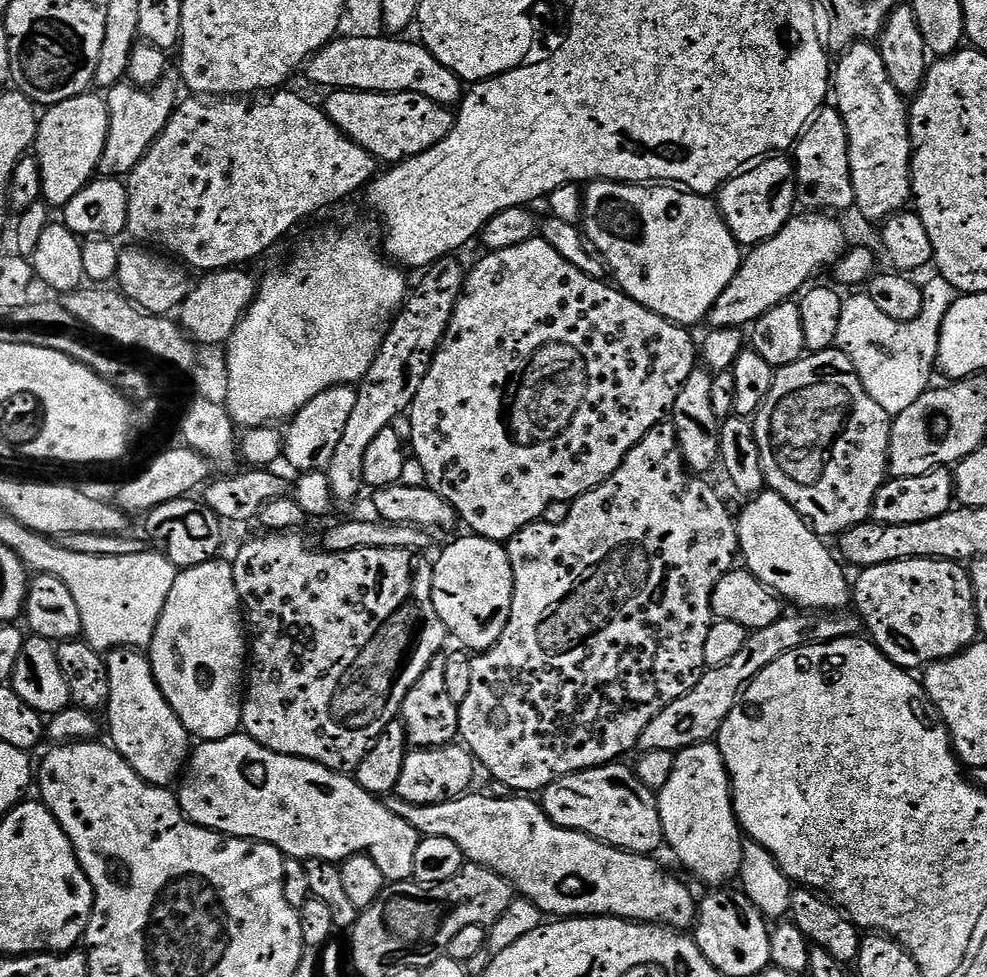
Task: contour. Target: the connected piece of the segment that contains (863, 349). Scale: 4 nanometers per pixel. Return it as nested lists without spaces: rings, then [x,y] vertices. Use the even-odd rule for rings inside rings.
[[[936,274],[933,277],[929,284],[923,285],[922,314],[918,314],[918,318],[910,322],[902,322],[890,318],[890,314],[882,314],[882,310],[878,310],[878,306],[866,294],[852,297],[849,295],[842,306],[842,318],[838,318],[838,338],[835,347],[850,358],[866,394],[870,394],[870,398],[874,398],[874,402],[878,402],[878,406],[882,406],[882,410],[886,410],[893,418],[900,416],[902,410],[914,406],[914,402],[918,402],[918,398],[922,398],[922,394],[928,391],[933,383],[932,372],[934,373],[936,368],[938,340],[950,306],[958,295],[944,276]]]

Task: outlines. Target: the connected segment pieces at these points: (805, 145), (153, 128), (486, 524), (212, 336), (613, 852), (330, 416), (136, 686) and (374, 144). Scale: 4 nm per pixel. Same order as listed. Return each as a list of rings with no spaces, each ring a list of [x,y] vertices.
[[[825,106],[812,117],[804,135],[794,145],[795,152],[796,199],[801,209],[812,214],[840,214],[843,208],[851,209],[855,205],[848,157],[848,131],[835,107]]]
[[[169,74],[160,80],[152,88],[140,88],[136,84],[131,82],[121,82],[115,84],[113,88],[107,89],[106,99],[108,101],[108,117],[110,118],[110,126],[108,127],[108,133],[106,134],[106,150],[102,150],[102,158],[100,159],[100,166],[98,169],[99,175],[104,178],[126,178],[134,170],[134,166],[138,166],[138,162],[142,162],[144,155],[150,150],[150,146],[159,138],[162,134],[162,130],[166,130],[166,126],[170,122],[173,112],[176,110],[178,103],[178,95],[176,96],[176,84],[178,88],[178,80],[175,75]]]
[[[533,238],[522,242],[518,246],[510,246],[506,250],[498,250],[497,252],[488,252],[484,257],[473,266],[472,272],[467,273],[464,281],[464,288],[460,292],[460,297],[456,299],[456,312],[450,318],[446,334],[442,338],[439,348],[436,349],[436,356],[432,360],[430,370],[426,374],[426,378],[422,378],[422,387],[418,390],[418,394],[414,398],[410,409],[410,417],[412,416],[412,440],[410,436],[410,452],[422,466],[424,471],[424,482],[427,487],[433,488],[446,502],[450,502],[450,506],[456,512],[457,517],[465,524],[469,533],[481,536],[487,540],[497,542],[507,542],[514,538],[514,534],[518,534],[518,530],[522,530],[526,526],[537,523],[543,517],[544,511],[552,502],[571,502],[577,500],[579,496],[585,496],[590,490],[594,490],[601,484],[603,480],[609,480],[614,474],[614,470],[618,470],[618,466],[622,466],[622,462],[626,458],[626,454],[630,454],[630,450],[634,450],[634,446],[638,446],[638,442],[642,442],[642,438],[646,438],[646,434],[654,426],[665,423],[666,417],[671,413],[674,402],[680,393],[680,385],[686,382],[686,378],[690,378],[692,369],[698,364],[698,344],[692,341],[692,336],[687,327],[675,324],[674,321],[660,316],[657,312],[650,311],[646,306],[642,306],[638,301],[631,300],[625,292],[620,291],[619,287],[613,286],[604,280],[595,280],[590,278],[582,270],[578,270],[578,266],[574,266],[570,262],[566,262],[566,258],[562,258],[562,254],[558,254],[558,250],[554,250],[554,246],[550,246],[550,242],[546,242],[542,238]]]
[[[221,270],[218,272],[209,272],[203,277],[201,284],[197,283],[189,292],[188,297],[178,309],[178,320],[185,332],[196,341],[197,345],[204,344],[220,344],[223,345],[231,338],[232,332],[238,326],[238,322],[244,317],[244,313],[248,311],[252,301],[258,295],[258,284],[254,279],[244,273],[244,270]]]
[[[465,794],[456,800],[447,800],[446,802],[438,802],[430,806],[418,806],[411,804],[405,800],[397,800],[395,798],[387,801],[388,808],[398,814],[398,818],[402,818],[406,822],[410,822],[410,826],[414,826],[414,830],[420,832],[421,837],[429,836],[430,838],[450,838],[450,842],[454,842],[454,846],[458,846],[458,850],[462,850],[465,861],[470,864],[481,864],[484,868],[494,870],[494,874],[498,874],[502,878],[506,878],[512,883],[513,889],[523,899],[540,908],[542,913],[552,918],[605,918],[607,916],[616,916],[619,920],[634,920],[646,924],[663,924],[669,928],[677,930],[688,930],[695,925],[696,913],[698,911],[697,897],[692,897],[692,892],[680,880],[675,880],[668,872],[663,872],[658,865],[655,864],[653,857],[648,854],[638,852],[626,852],[623,848],[615,848],[609,844],[604,844],[600,840],[596,840],[593,836],[588,836],[585,832],[575,832],[569,828],[559,828],[553,820],[544,812],[543,807],[539,803],[536,804],[535,799],[529,798],[524,794],[500,794],[504,796],[472,796],[473,794]]]
[[[340,384],[337,388],[328,388],[322,394],[318,394],[314,397],[314,399],[307,405],[305,408],[301,408],[299,412],[296,413],[295,416],[291,417],[290,423],[287,425],[286,433],[283,435],[284,437],[284,450],[282,453],[283,459],[286,461],[289,460],[290,463],[293,464],[294,467],[297,468],[297,473],[303,474],[305,472],[319,472],[321,470],[327,469],[328,463],[330,462],[330,458],[334,458],[334,450],[338,450],[338,441],[342,438],[342,433],[346,431],[346,421],[350,418],[350,413],[354,411],[354,402],[356,401],[356,388],[349,386],[347,384]]]
[[[114,648],[105,660],[110,674],[106,715],[111,747],[148,784],[173,785],[191,755],[192,737],[153,678],[151,659],[141,649]]]
[[[332,90],[327,93],[328,101],[323,101],[322,107],[324,112],[362,150],[366,150],[377,161],[391,166],[400,163],[401,160],[408,159],[409,156],[417,156],[442,142],[446,134],[450,134],[454,123],[454,116],[445,105],[434,102],[422,94],[413,92],[346,92],[343,90]]]

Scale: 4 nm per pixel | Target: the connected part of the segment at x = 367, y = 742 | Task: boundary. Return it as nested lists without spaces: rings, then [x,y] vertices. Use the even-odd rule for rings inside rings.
[[[274,532],[260,535],[264,536],[246,541],[237,550],[236,560],[231,561],[234,586],[238,586],[246,624],[251,632],[250,667],[246,672],[246,691],[242,696],[243,731],[278,754],[313,760],[335,772],[355,773],[358,762],[366,758],[372,741],[380,737],[391,720],[400,716],[400,707],[404,705],[406,694],[414,686],[414,682],[422,678],[432,659],[445,651],[446,629],[442,618],[438,618],[438,610],[434,610],[432,601],[432,564],[423,564],[420,561],[421,553],[410,548],[363,548],[349,552],[326,552],[315,547],[308,548],[300,534]]]

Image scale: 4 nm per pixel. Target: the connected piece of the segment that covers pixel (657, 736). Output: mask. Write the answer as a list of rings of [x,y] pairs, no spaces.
[[[800,610],[797,616],[785,614],[778,622],[770,622],[770,626],[755,629],[749,635],[748,641],[730,658],[728,664],[717,668],[708,668],[703,678],[682,698],[678,698],[646,730],[641,734],[638,748],[641,753],[654,750],[666,750],[667,752],[681,752],[683,748],[689,748],[695,744],[709,743],[713,738],[719,737],[720,728],[726,722],[730,710],[740,699],[745,688],[756,679],[756,675],[770,662],[782,658],[790,650],[805,648],[811,644],[829,644],[831,640],[846,640],[857,635],[861,631],[862,621],[859,615],[848,610],[838,612],[814,612]]]

